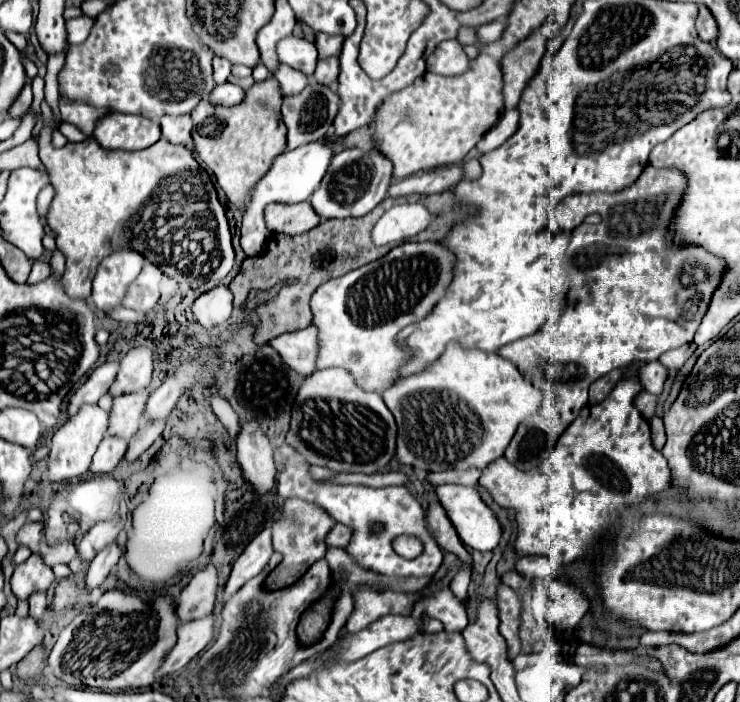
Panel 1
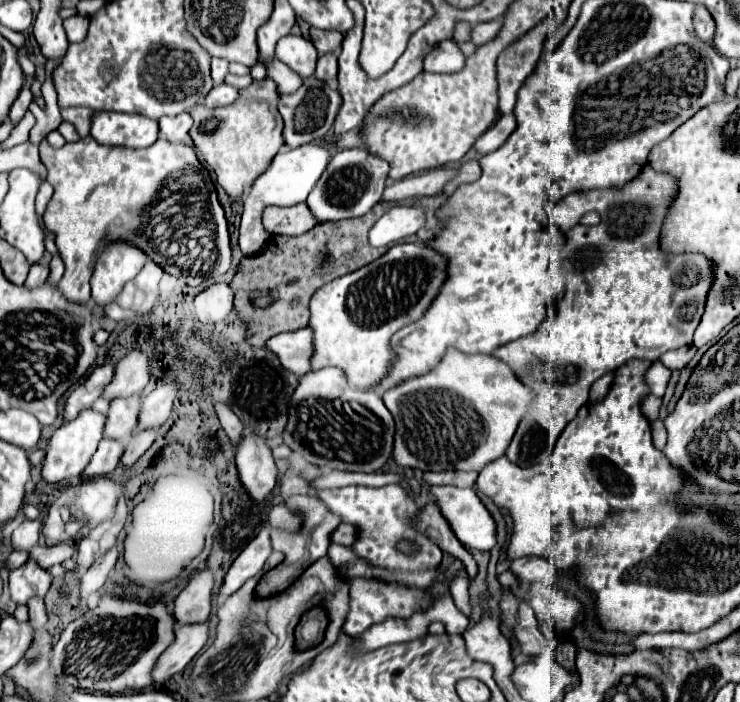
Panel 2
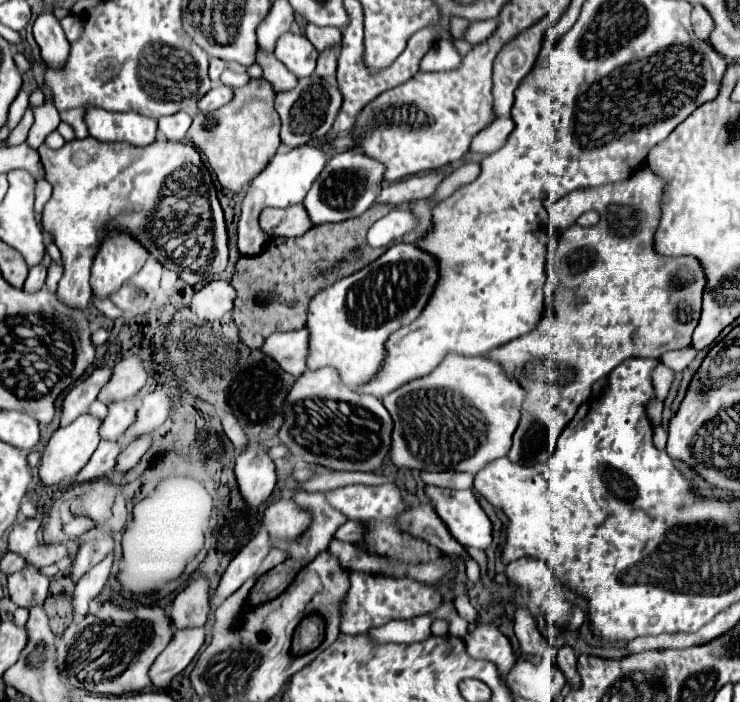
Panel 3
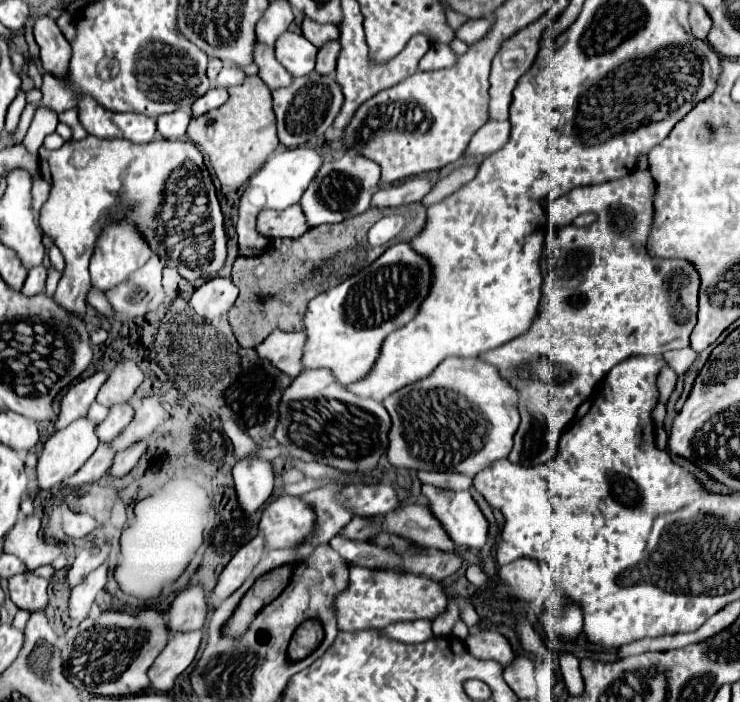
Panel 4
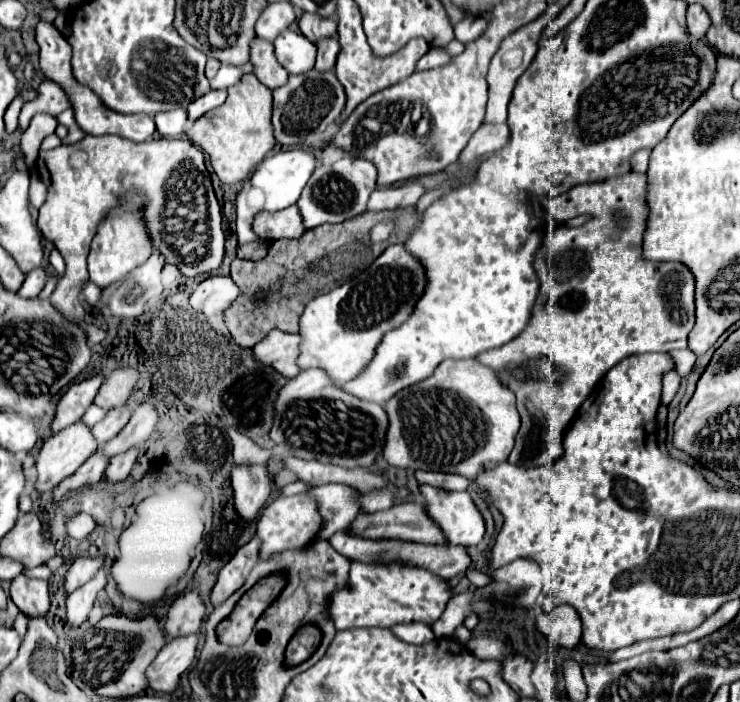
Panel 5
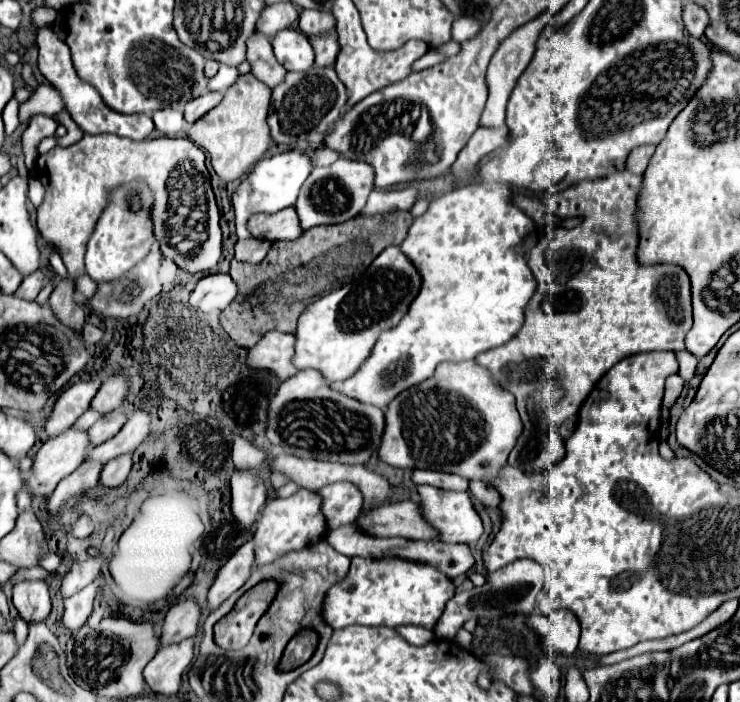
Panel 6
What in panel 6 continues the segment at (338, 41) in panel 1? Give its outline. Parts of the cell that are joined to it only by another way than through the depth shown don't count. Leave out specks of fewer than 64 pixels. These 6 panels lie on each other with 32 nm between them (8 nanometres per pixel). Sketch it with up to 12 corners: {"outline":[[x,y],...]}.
{"outline":[[302,10],[298,24],[310,36],[334,32],[336,18]]}

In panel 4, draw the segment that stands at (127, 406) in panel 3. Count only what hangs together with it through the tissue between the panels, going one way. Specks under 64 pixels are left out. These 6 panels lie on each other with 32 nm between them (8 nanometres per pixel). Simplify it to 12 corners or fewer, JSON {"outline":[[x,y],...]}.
{"outline":[[114,404],[96,434],[112,442],[132,422],[134,408]]}

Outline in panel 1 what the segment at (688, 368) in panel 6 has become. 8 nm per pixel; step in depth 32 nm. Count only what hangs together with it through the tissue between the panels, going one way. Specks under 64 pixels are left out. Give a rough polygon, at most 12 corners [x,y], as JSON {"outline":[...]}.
{"outline":[[684,344],[658,360],[668,370],[680,370],[696,344]]}

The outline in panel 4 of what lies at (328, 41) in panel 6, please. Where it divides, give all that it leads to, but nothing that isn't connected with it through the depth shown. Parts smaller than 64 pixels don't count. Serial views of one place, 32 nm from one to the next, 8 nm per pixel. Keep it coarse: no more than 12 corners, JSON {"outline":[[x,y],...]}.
{"outline":[[340,44],[318,50],[316,72],[334,74]]}

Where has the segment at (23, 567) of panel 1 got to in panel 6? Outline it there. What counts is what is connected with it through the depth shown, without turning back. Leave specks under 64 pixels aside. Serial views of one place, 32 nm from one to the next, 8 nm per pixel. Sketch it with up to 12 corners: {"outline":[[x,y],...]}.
{"outline":[[20,580],[12,602],[26,622],[50,614],[48,584]]}

